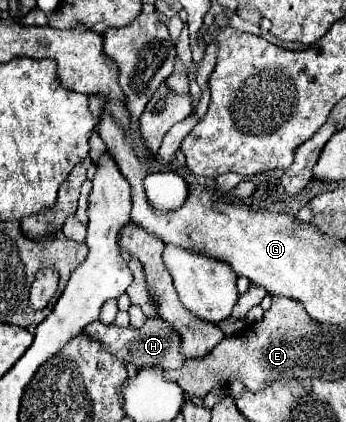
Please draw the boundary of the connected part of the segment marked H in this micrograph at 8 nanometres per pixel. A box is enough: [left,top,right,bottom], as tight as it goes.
[84,318,186,370]

